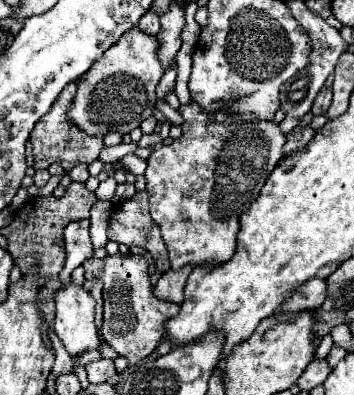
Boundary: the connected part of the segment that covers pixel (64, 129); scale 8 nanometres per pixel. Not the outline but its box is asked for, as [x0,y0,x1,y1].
[30,82,104,170]

